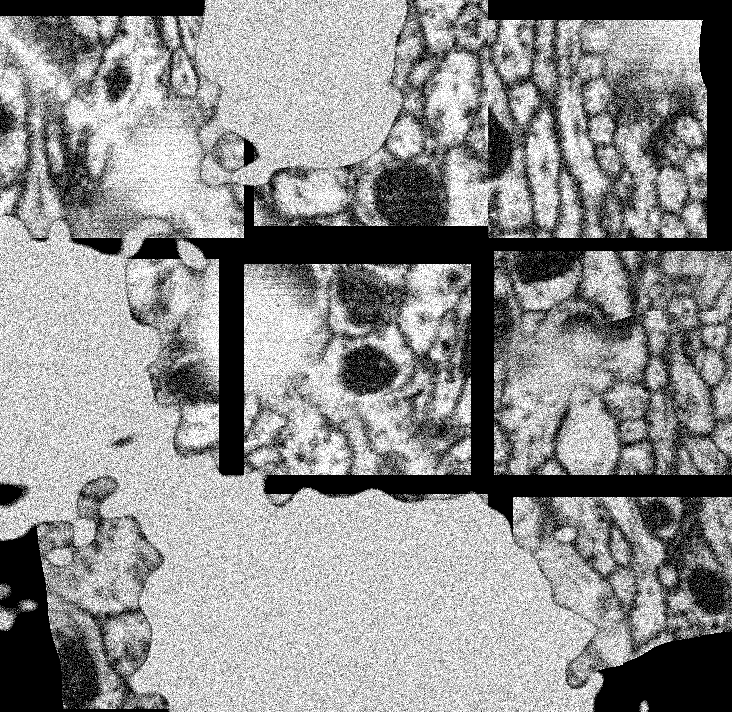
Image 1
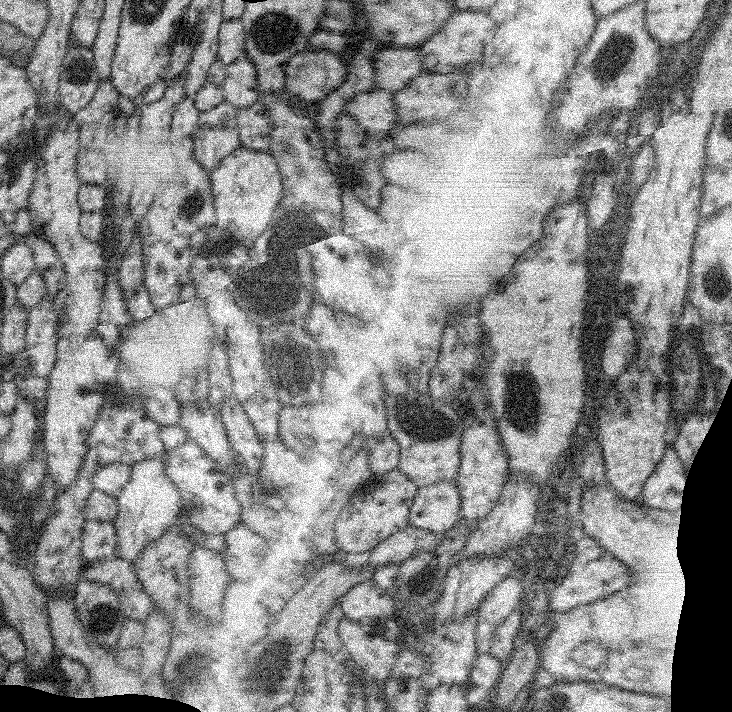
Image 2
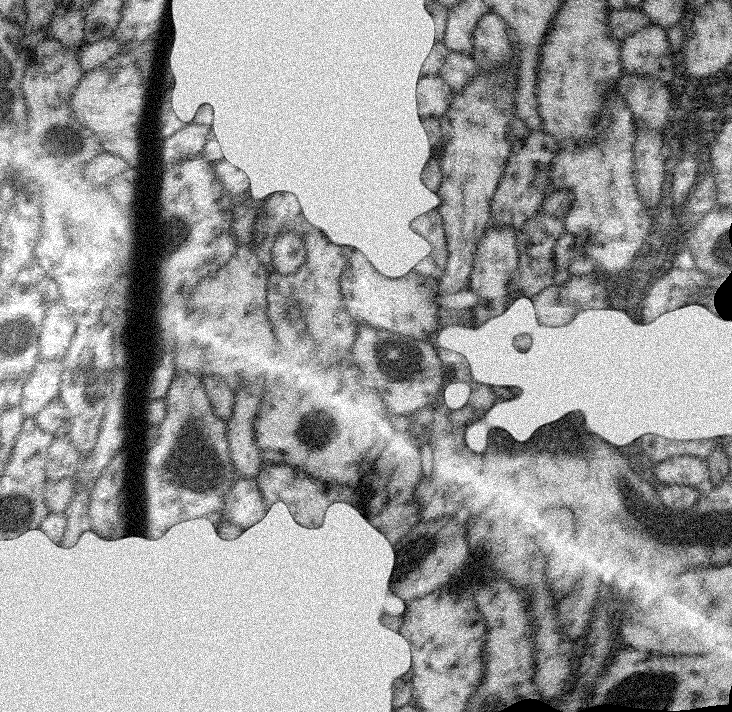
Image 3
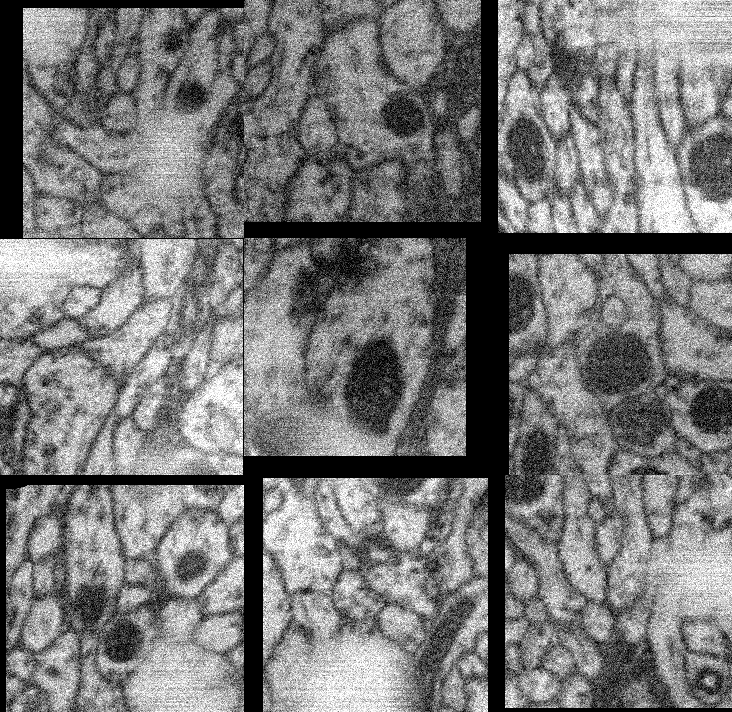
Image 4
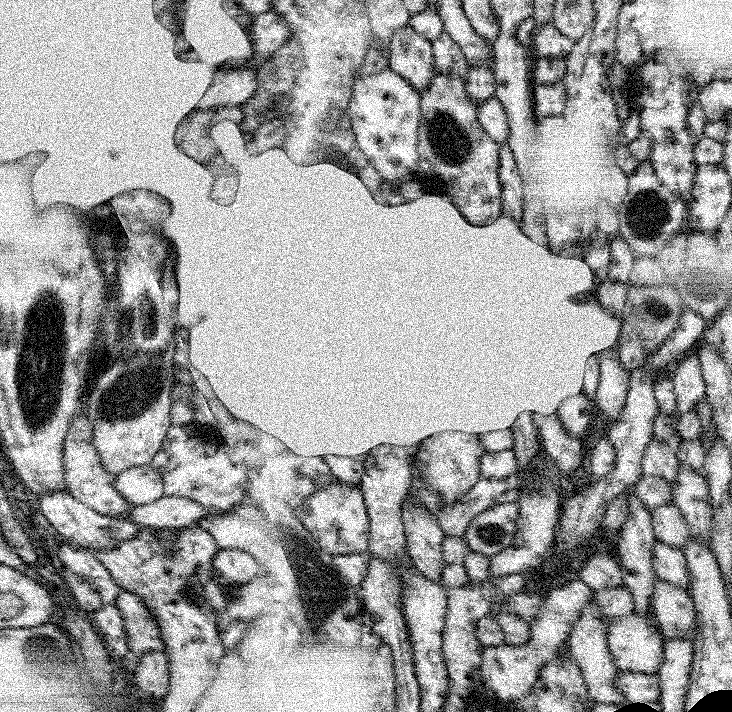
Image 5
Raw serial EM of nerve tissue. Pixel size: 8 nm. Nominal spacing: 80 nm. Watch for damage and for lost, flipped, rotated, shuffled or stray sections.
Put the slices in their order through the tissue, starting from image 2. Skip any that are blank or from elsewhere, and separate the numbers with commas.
2, 5, 4, 1, 3

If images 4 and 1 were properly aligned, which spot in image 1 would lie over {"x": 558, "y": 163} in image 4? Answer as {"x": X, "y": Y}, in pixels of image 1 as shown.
{"x": 682, "y": 229}

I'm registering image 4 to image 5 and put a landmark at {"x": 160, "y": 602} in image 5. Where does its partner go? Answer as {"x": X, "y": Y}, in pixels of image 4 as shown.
{"x": 77, "y": 426}

